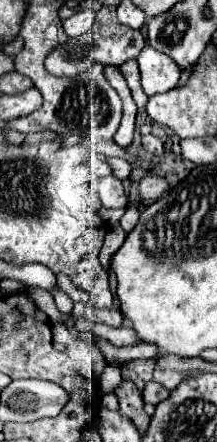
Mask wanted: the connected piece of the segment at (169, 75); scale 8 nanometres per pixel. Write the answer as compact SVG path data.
M149 45L143 47L137 57L137 63L141 71L141 85L147 97L173 89L181 77L181 69L177 67L177 63L173 63L169 55Z

